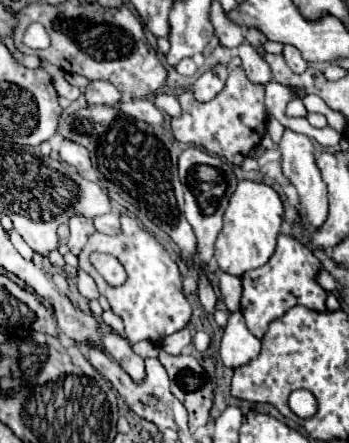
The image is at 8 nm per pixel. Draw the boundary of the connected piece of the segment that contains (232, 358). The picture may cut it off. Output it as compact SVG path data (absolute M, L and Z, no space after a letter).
M239 311L231 313L219 347L223 365L237 369L255 359L259 351L261 351L261 341L253 333L249 333L243 315Z

